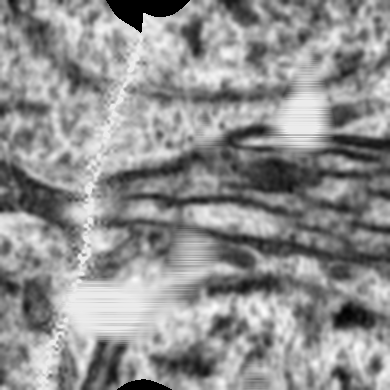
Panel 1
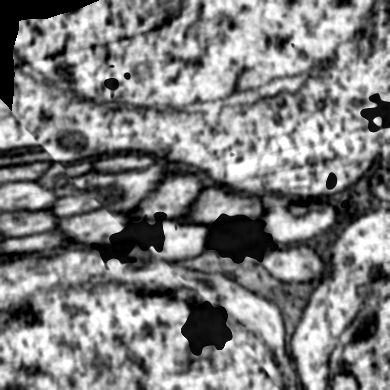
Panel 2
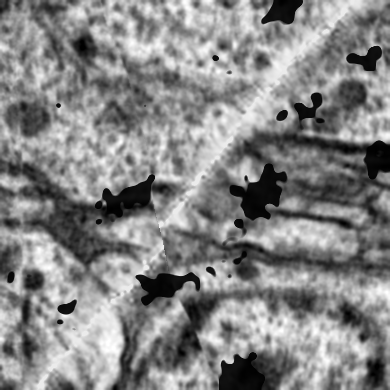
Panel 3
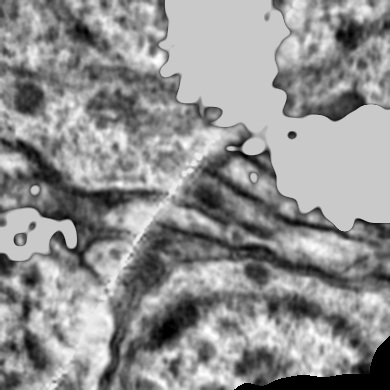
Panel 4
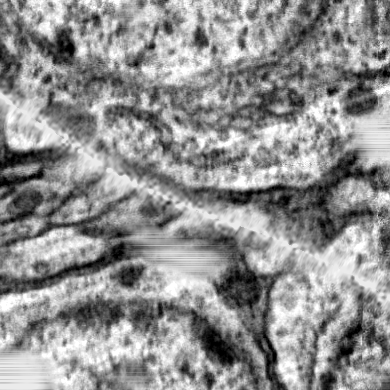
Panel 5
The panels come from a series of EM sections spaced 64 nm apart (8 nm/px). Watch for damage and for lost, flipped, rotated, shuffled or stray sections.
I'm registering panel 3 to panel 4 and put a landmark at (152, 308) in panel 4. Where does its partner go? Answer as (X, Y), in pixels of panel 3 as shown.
(165, 330)

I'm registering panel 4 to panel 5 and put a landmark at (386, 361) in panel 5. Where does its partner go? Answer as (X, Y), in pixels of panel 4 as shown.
(0, 376)

